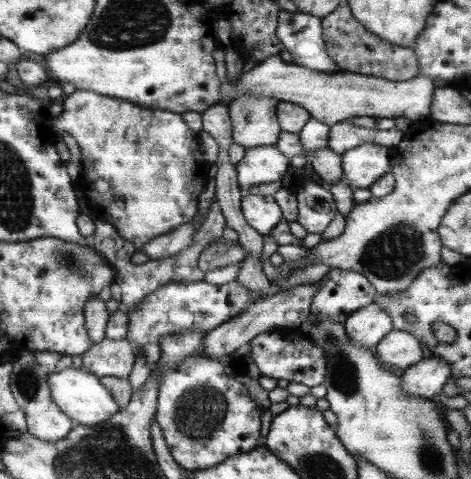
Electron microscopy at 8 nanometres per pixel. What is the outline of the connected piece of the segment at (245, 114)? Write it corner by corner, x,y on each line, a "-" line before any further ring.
241,95
227,105
233,125
232,139
248,148
275,145
281,127
277,118
278,99

